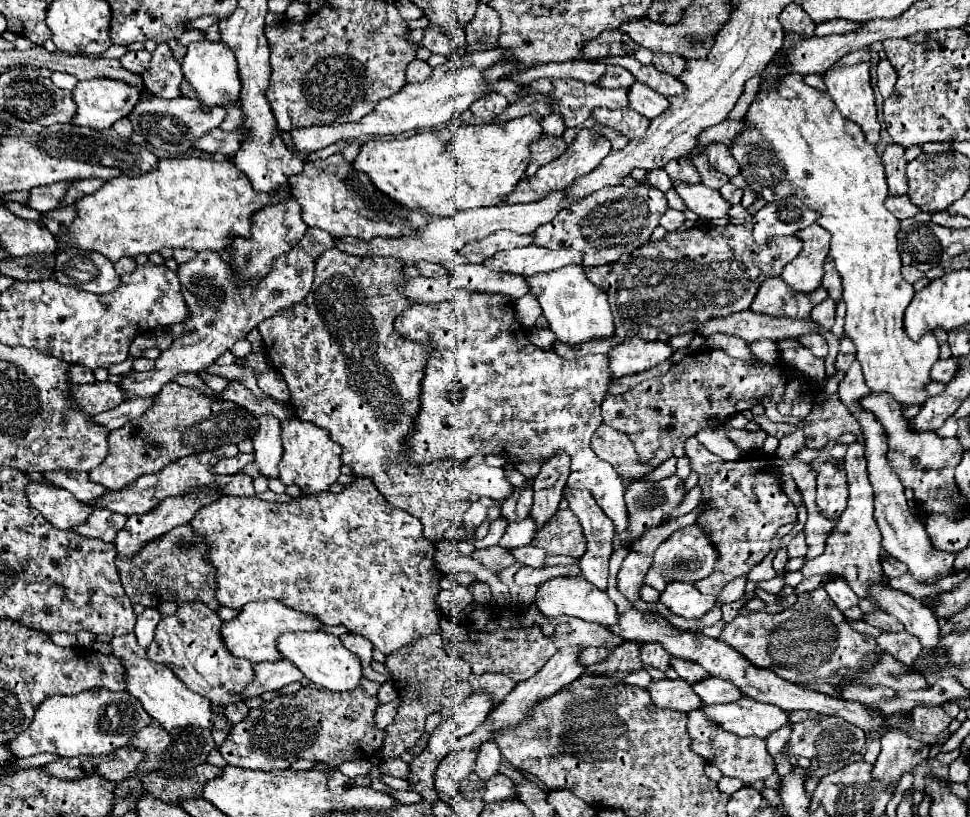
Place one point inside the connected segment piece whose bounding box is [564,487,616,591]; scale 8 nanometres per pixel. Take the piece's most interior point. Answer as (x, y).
(599, 530)

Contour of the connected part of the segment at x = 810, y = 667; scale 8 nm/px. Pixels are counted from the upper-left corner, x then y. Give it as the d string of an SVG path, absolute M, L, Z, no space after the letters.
M822 587L820 589L814 589L810 593L800 595L798 601L792 607L788 607L784 613L778 613L778 615L764 613L764 611L754 613L754 611L748 611L746 607L740 607L738 617L734 621L726 623L726 627L718 635L718 641L722 641L722 643L730 645L732 649L736 649L754 667L770 669L778 677L784 677L786 681L798 683L798 685L806 685L806 683L816 681L816 679L828 679L828 677L832 677L842 667L854 669L870 651L876 649L876 641L872 637L866 637L866 635L856 633L846 623L846 617L834 605L834 601L830 601L828 593Z

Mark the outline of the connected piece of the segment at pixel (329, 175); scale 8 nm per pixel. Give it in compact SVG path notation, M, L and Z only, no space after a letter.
M340 153L330 155L326 159L318 159L304 165L300 175L288 179L292 197L302 207L302 217L308 227L318 227L328 231L334 237L356 237L370 241L374 237L400 237L404 233L412 233L414 229L426 225L430 217L426 213L398 209L388 197L382 197L364 173L350 169L350 163L344 161Z

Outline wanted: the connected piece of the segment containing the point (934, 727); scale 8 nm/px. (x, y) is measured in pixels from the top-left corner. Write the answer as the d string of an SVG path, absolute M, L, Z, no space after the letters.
M916 707L912 711L912 723L916 731L928 735L940 735L948 731L952 717L942 707Z

